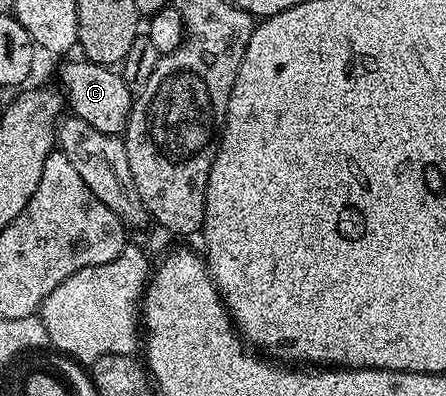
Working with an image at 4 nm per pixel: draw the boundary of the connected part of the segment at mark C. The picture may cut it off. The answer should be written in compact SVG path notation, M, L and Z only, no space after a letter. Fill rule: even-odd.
M78 59L69 61L61 69L61 85L64 100L71 108L72 116L83 119L95 127L95 131L124 134L135 100L134 90L127 87L120 72L108 65ZM65 88L65 89L64 89Z

